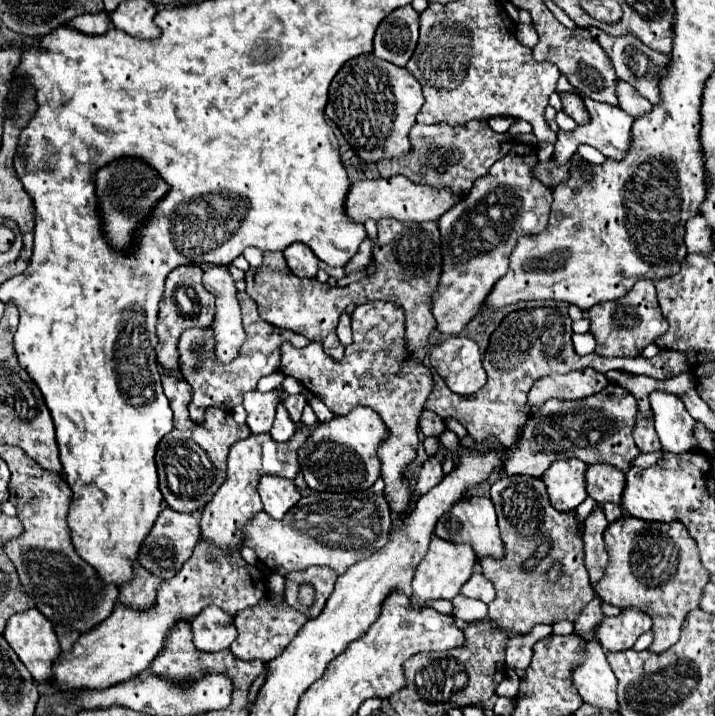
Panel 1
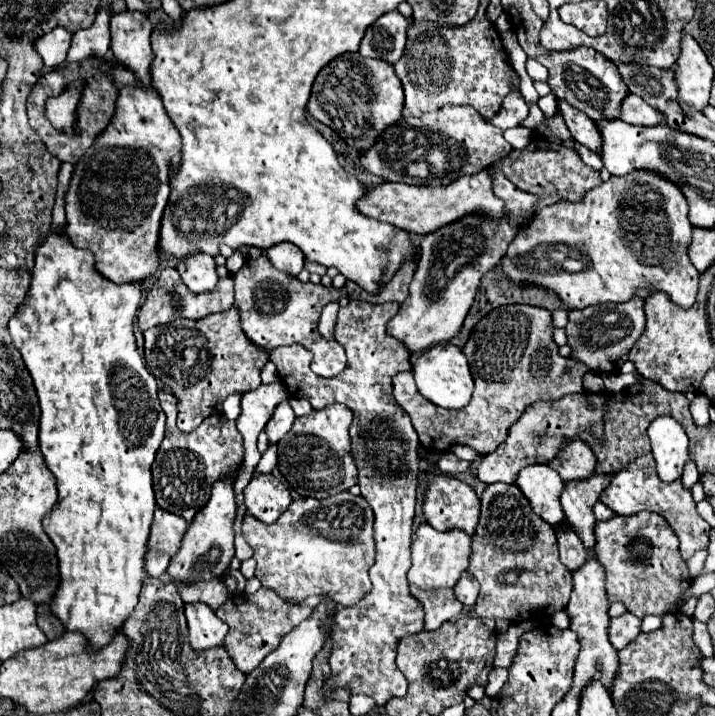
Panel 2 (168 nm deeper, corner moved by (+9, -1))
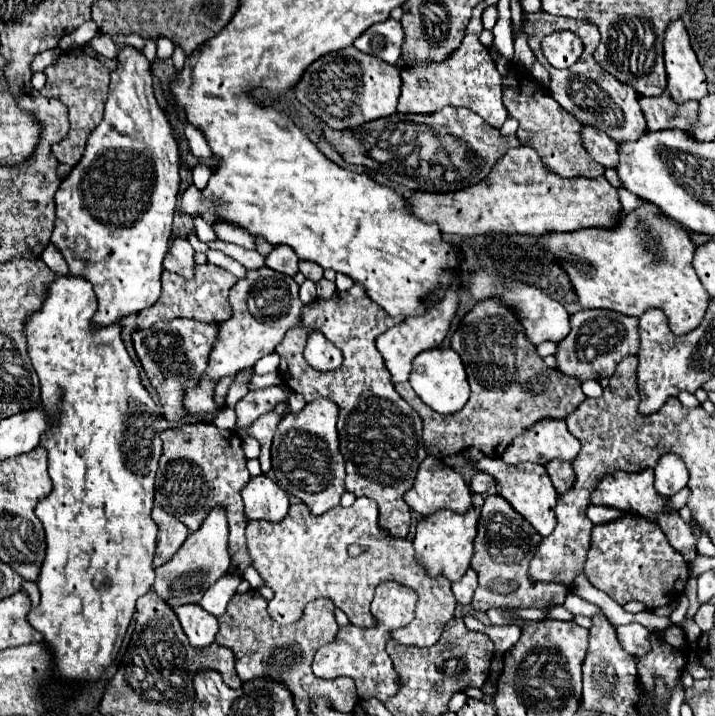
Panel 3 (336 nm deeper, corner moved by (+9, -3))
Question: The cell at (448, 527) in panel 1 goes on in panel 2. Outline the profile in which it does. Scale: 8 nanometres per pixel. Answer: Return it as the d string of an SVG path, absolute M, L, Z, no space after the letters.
M436 475L436 477L430 477L430 487L428 487L426 501L424 501L424 517L436 531L458 529L472 537L476 533L476 525L480 519L480 499L476 491L464 481L458 481L446 475Z

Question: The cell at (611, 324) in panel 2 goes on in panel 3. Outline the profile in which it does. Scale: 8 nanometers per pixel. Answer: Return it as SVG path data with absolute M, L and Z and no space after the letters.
M582 309L570 317L570 325L572 331L564 341L560 341L556 351L556 369L564 375L576 377L578 381L600 381L610 377L626 353L638 353L640 349L636 317L610 313L606 309Z

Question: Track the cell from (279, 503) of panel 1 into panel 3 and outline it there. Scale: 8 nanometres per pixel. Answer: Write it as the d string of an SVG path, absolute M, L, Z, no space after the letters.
M266 475L250 477L250 481L242 489L244 513L250 521L266 519L266 521L282 521L288 513L290 501L288 495Z

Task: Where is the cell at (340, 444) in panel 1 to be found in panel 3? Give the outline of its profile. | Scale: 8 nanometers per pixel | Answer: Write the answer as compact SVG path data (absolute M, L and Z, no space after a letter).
M314 399L298 413L280 419L272 439L272 471L276 483L290 495L302 499L310 513L322 515L338 505L344 495L344 457L338 449L336 417L338 405L330 399Z

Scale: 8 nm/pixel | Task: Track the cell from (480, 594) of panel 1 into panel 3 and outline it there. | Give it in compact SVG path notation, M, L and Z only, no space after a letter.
M468 569L466 575L464 575L460 581L452 583L452 593L454 593L454 597L456 597L456 601L458 601L460 605L470 605L476 587L478 587L476 571L474 571L474 569Z

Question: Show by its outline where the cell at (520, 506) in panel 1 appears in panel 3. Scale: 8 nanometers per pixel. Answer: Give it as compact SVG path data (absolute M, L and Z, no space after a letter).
M498 495L486 497L486 503L480 513L472 557L472 569L478 573L480 581L472 597L472 609L476 611L488 611L492 607L526 609L526 607L550 607L564 603L564 597L570 591L568 587L558 583L532 583L528 579L528 565L540 539L542 537L534 533L534 527L526 523L524 517L518 517L518 513L510 509L510 505L504 505L502 497Z

